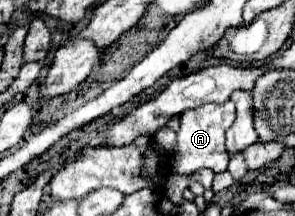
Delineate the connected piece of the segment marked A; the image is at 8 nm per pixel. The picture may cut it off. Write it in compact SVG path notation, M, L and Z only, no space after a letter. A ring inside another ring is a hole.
M228 100L224 104L202 104L198 108L186 110L180 114L180 130L178 130L178 146L174 154L174 172L182 176L190 176L200 168L210 168L214 172L224 172L228 166L228 152L224 148L224 132L234 122L234 102Z

